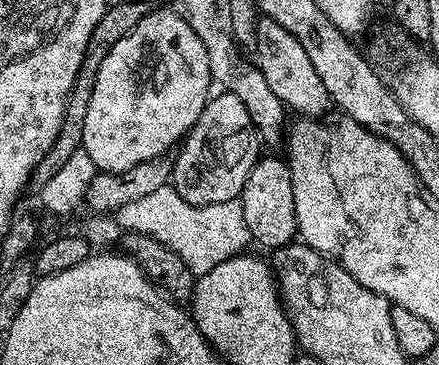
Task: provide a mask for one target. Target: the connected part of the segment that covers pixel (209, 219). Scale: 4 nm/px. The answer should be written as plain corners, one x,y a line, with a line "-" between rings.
171,185
153,189
153,193
145,193
145,197
137,197
132,203
118,208
113,218
124,232
136,231
173,249
196,277
209,273
209,269
221,265
221,261
244,254
246,247
243,246
251,239
239,199
202,205
190,203
182,199

